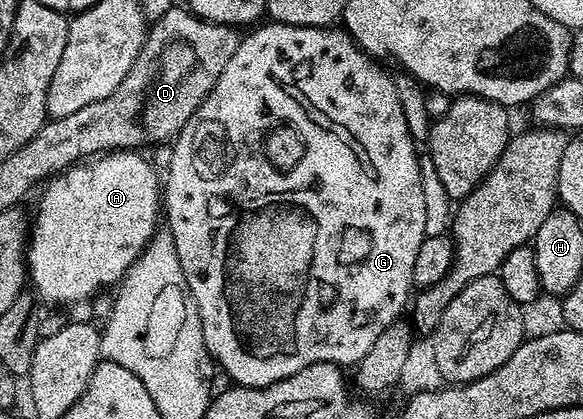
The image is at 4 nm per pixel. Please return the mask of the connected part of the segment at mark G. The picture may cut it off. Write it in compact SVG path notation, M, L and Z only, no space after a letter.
M264 22L264 23L261 23L261 24L260 24L260 25L259 25L259 27L260 27L260 26L261 26L261 28L260 28L260 29L258 29L258 30L257 30L257 32L256 32L256 33L254 33L254 34L253 34L253 36L247 36L247 35L245 35L245 36L244 36L244 37L243 37L243 39L241 39L241 42L240 42L240 44L239 44L239 46L237 46L237 48L236 48L236 49L235 49L235 50L234 50L234 54L233 54L233 55L231 55L231 57L230 57L230 60L229 60L229 62L227 62L227 64L226 64L226 66L225 66L225 69L224 69L224 70L222 70L222 72L221 72L221 73L220 73L220 75L218 75L218 78L217 78L217 82L216 82L216 83L214 83L214 86L213 86L213 89L212 89L212 90L210 90L210 92L209 92L209 94L208 94L208 96L207 96L207 97L206 97L206 98L205 98L205 100L204 100L204 101L203 101L203 102L202 102L202 104L201 104L201 105L200 105L200 106L198 106L198 108L197 108L197 112L196 112L196 113L195 113L195 114L193 114L193 116L192 116L192 117L191 117L191 118L189 118L189 121L188 121L188 122L186 122L186 124L185 124L185 126L184 126L184 128L183 128L183 129L181 129L181 131L180 131L180 132L179 132L179 133L177 133L177 134L176 134L176 135L175 135L175 137L174 137L174 143L173 143L173 144L172 144L172 145L174 145L174 144L176 144L176 145L174 145L174 146L173 146L173 148L172 148L172 161L170 161L170 162L169 162L169 164L168 164L168 180L167 180L167 176L166 176L166 183L165 183L165 184L164 184L164 185L163 185L163 188L162 188L162 200L163 200L163 203L164 203L164 204L165 204L165 205L166 205L166 228L167 228L167 231L169 231L169 232L171 232L171 234L172 234L172 237L173 237L173 238L174 238L174 246L175 246L175 247L176 247L176 249L177 249L177 250L178 250L178 262L179 262L179 263L180 263L180 265L181 265L181 266L182 266L182 274L183 274L183 275L184 275L184 277L185 277L185 278L186 278L186 282L187 282L187 283L188 283L188 292L189 292L189 293L190 293L190 294L191 294L191 296L192 296L192 301L193 301L193 302L195 302L195 304L196 304L196 305L197 305L197 306L198 306L198 318L202 318L202 338L206 338L206 350L207 350L207 351L208 351L208 352L209 352L209 353L210 353L210 355L212 355L212 359L213 359L213 361L215 361L215 363L216 363L216 364L217 364L217 365L218 365L218 368L219 368L219 371L220 371L220 368L221 368L221 370L222 370L222 371L224 371L224 372L225 372L225 374L226 374L226 375L228 375L228 376L229 376L229 378L230 378L230 379L232 379L232 380L229 380L229 381L231 381L231 383L232 383L232 384L233 384L233 385L236 385L236 386L239 386L239 387L242 387L242 388L261 388L261 387L262 387L262 386L270 386L270 385L271 385L271 384L273 384L273 383L274 383L274 382L278 382L278 381L279 381L279 380L281 380L281 379L282 379L282 378L290 378L290 374L298 374L298 370L306 370L306 366L310 366L310 365L311 365L311 364L338 364L338 365L341 365L341 366L347 366L347 364L349 364L349 366L355 366L355 365L357 365L357 364L359 364L359 362L360 362L360 360L361 360L361 359L362 359L362 358L366 358L366 354L370 354L370 346L374 346L374 342L375 342L375 341L376 341L376 339L378 339L378 334L382 334L382 330L386 330L386 326L390 326L390 325L391 325L391 324L392 324L392 323L393 323L393 322L395 322L395 321L396 321L396 320L399 320L399 319L401 319L401 316L402 316L402 313L400 313L400 311L402 311L402 310L403 310L403 308L404 308L404 311L405 311L405 308L406 308L406 305L407 305L407 304L408 304L408 303L409 303L409 300L410 300L410 293L411 293L411 292L412 292L412 291L413 291L413 288L414 288L414 285L413 285L413 282L412 282L412 275L413 275L413 274L414 274L414 257L416 257L416 255L417 255L417 254L418 254L418 246L422 246L422 242L423 242L423 241L424 241L424 237L425 237L425 234L424 234L424 231L425 231L425 230L426 230L426 202L425 202L425 200L424 200L424 197L423 197L423 195L422 195L422 178L421 178L421 177L420 177L420 162L421 162L421 157L420 157L420 156L419 156L419 155L417 155L417 156L416 156L416 148L418 148L418 144L417 144L417 141L415 141L415 140L413 140L413 139L412 139L412 135L411 135L411 134L410 134L410 130L409 130L409 129L408 129L408 127L407 127L407 126L406 126L406 118L405 118L405 117L404 117L404 115L403 115L403 114L402 114L402 102L398 102L398 90L397 90L397 89L396 89L396 82L395 82L395 79L393 79L393 77L392 77L392 76L391 76L391 75L390 75L390 76L389 76L389 77L388 77L388 72L387 72L387 70L386 70L386 69L384 69L384 68L379 68L379 66L378 66L378 65L376 65L376 64L379 64L379 63L377 63L377 61L376 61L376 60L375 60L375 59L373 59L373 57L371 57L371 56L369 56L369 55L368 55L368 53L366 53L366 52L364 52L364 51L362 51L362 50L361 50L361 49L360 49L360 48L359 48L359 47L358 47L358 45L356 45L356 42L355 42L355 40L353 40L353 39L352 39L352 37L351 37L351 36L349 36L349 35L348 35L348 33L347 33L347 32L345 32L345 31L343 31L343 30L341 30L341 29L340 29L340 28L339 28L339 27L336 27L336 26L329 26L329 27L326 27L326 28L307 28L307 27L306 27L306 26L294 26L294 25L293 25L293 24L278 24L278 23L275 23L275 22Z

